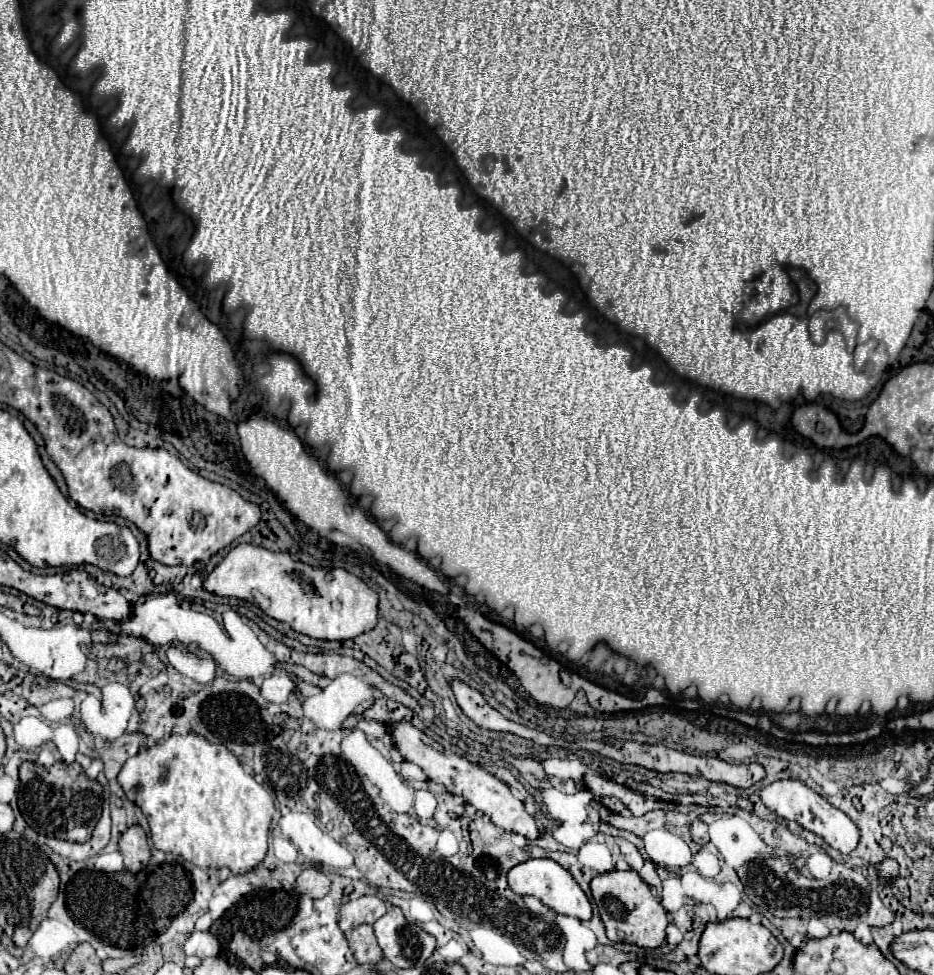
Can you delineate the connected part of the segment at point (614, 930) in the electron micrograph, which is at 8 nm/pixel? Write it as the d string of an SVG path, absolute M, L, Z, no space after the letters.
M613 869L609 873L601 873L591 879L593 901L599 907L601 921L605 925L607 937L615 943L635 943L639 947L659 947L665 941L665 927L669 925L667 911L661 907L659 899L655 899L649 891L649 885L637 875L637 871L619 871Z

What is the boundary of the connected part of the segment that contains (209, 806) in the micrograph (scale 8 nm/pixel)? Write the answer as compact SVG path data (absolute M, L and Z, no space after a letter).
M173 733L169 739L159 741L155 747L139 751L127 759L119 773L119 783L125 795L141 807L151 827L151 839L155 849L163 853L175 853L201 869L227 867L231 873L253 871L267 853L269 825L275 813L271 795L251 775L247 775L237 757L223 745L211 745L207 739L195 733Z

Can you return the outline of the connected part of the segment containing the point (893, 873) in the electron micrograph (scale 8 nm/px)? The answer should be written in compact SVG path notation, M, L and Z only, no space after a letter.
M887 857L875 865L875 871L879 875L881 885L891 885L899 877L899 863L895 859Z

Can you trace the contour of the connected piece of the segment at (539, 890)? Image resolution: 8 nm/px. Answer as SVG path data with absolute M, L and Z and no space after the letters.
M541 857L541 859L527 859L507 873L509 889L513 889L517 895L533 895L539 901L543 901L547 907L551 907L555 913L571 915L577 919L591 919L591 903L583 889L577 885L577 881L571 877L569 871L565 871L557 861Z

